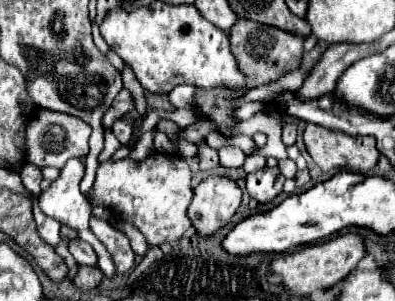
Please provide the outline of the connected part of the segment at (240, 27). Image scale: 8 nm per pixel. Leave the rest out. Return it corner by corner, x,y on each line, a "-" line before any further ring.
237,19
231,29
231,49
239,61
239,69
247,75
247,89
279,79
281,75
299,67
303,57
303,41
301,35
289,35
289,31
279,31
277,27
267,27
263,23
255,23
251,19

